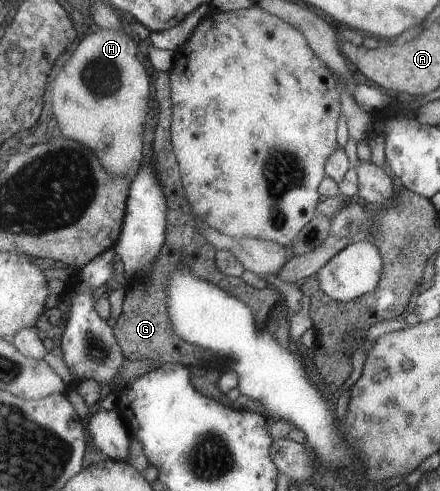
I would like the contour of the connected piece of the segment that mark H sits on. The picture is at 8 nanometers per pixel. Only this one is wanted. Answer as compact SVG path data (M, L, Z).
M123 28L100 29L86 36L76 46L72 56L52 85L52 112L60 126L61 135L71 141L79 142L92 149L106 172L117 177L126 177L131 182L140 169L140 160L144 154L144 126L148 118L148 96L150 80L144 70L144 64L138 60L138 46Z

